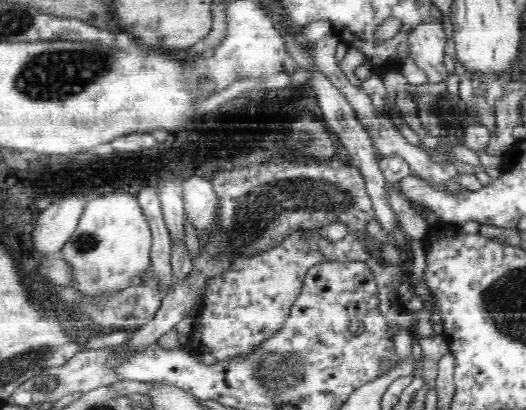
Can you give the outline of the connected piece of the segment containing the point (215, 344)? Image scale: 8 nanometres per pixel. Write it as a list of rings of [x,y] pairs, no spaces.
[[[294,231],[278,247],[269,248],[268,251],[234,256],[228,271],[206,281],[202,309],[195,317],[195,336],[200,339],[197,353],[212,353],[218,362],[231,362],[232,358],[242,358],[246,354],[254,355],[262,343],[283,329],[283,323],[300,295],[308,269],[326,261],[364,262],[376,280],[380,298],[378,310],[386,316],[390,335],[395,334],[396,328],[414,330],[417,319],[398,305],[398,289],[408,280],[408,274],[404,274],[400,266],[378,262],[374,254],[365,249],[364,241],[356,233],[330,241],[326,237],[305,238],[302,232]]]

